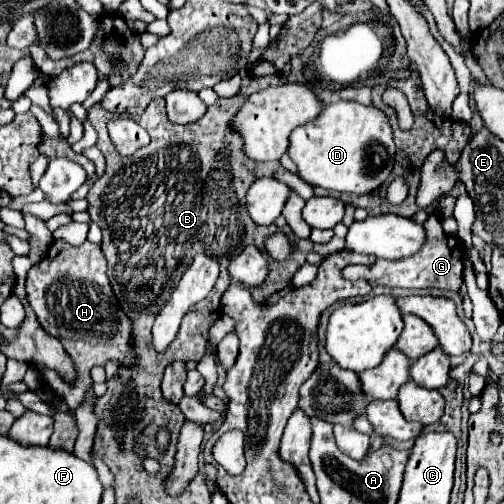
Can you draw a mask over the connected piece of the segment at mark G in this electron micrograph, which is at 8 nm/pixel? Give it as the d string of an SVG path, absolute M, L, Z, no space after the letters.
M431 214L427 220L427 242L419 254L403 260L377 260L371 266L347 266L343 270L345 278L363 278L367 282L393 286L393 288L441 288L457 292L463 282L463 256L465 248L459 238L443 232L439 216Z

